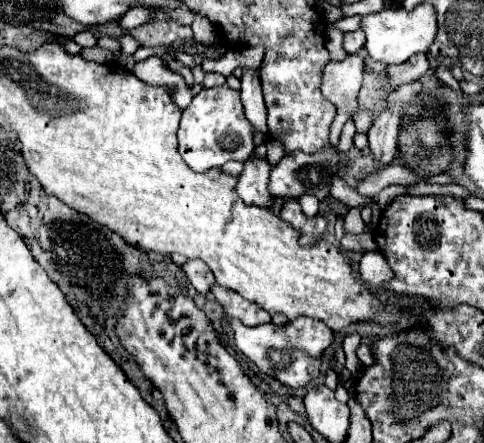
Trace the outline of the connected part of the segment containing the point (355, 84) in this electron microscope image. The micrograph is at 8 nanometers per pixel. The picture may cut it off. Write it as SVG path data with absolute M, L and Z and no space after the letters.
M346 54L346 58L340 62L330 60L322 68L322 94L338 110L330 128L332 146L338 146L342 126L358 110L356 96L362 86L362 72L364 72L364 60L358 54Z

